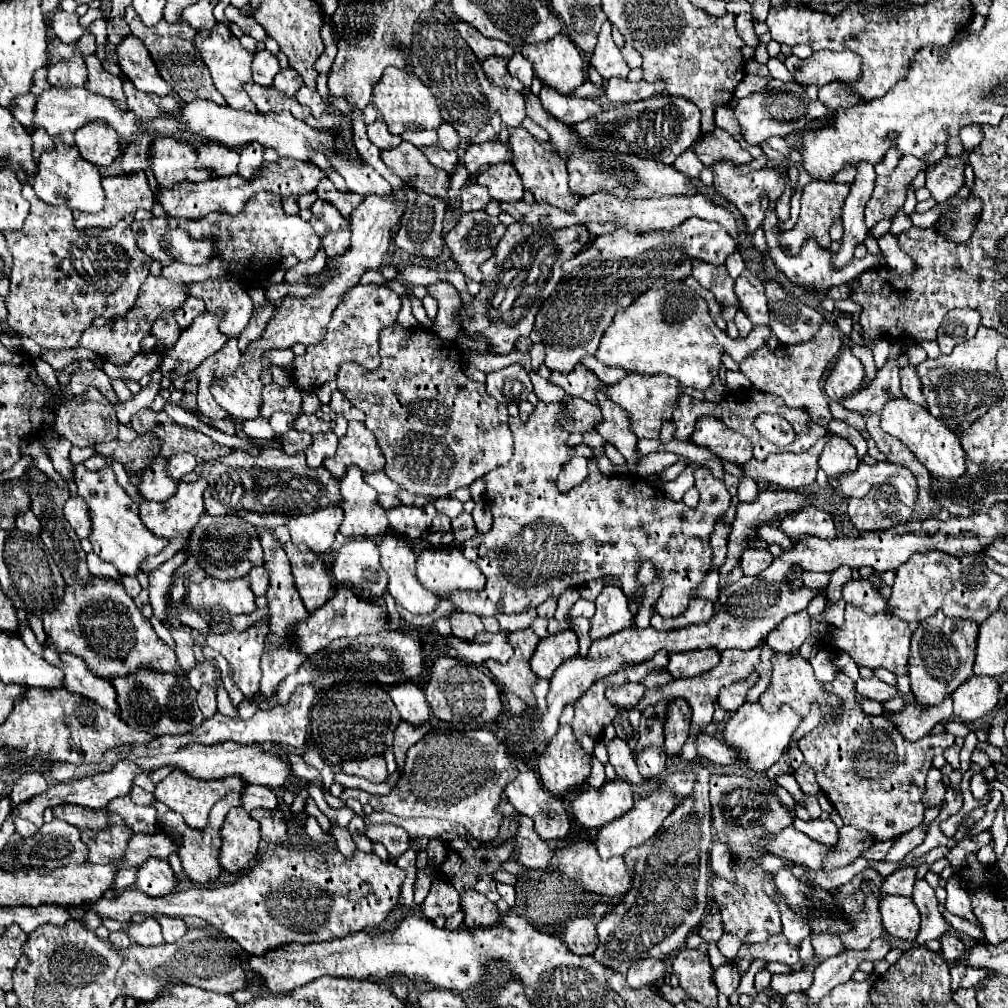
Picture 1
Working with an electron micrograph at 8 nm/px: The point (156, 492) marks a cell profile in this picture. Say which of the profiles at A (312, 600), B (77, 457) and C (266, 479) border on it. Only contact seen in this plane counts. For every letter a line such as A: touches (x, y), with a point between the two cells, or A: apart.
A: apart
B: apart
C: apart

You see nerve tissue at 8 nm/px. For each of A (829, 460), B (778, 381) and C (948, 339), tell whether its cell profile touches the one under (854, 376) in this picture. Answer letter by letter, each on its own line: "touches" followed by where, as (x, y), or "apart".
A: apart
B: touches (824, 393)
C: apart

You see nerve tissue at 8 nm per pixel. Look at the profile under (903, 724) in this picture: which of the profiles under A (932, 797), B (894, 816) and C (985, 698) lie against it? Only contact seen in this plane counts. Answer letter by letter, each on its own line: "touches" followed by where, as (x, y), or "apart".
A: apart
B: touches (899, 731)
C: touches (952, 707)

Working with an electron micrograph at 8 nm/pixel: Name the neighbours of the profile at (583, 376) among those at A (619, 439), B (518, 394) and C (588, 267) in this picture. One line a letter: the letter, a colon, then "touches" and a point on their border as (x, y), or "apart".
A: touches (595, 394)
B: apart
C: touches (568, 372)

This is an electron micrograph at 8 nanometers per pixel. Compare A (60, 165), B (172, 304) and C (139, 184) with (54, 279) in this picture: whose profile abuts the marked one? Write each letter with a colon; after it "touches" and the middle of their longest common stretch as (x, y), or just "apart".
A: touches (47, 202)
B: touches (133, 301)
C: touches (95, 226)

